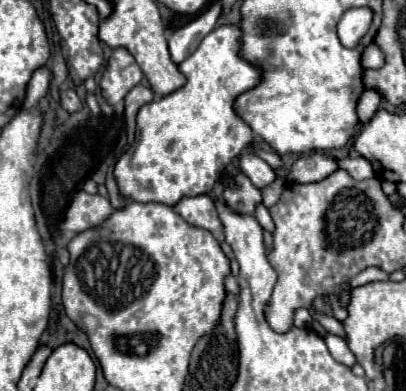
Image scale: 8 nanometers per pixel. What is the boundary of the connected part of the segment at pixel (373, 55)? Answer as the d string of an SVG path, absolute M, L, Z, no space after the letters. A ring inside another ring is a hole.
M376 43L368 45L362 55L362 67L364 69L378 69L378 67L382 67L382 63L384 63L384 55L378 49L378 45Z

